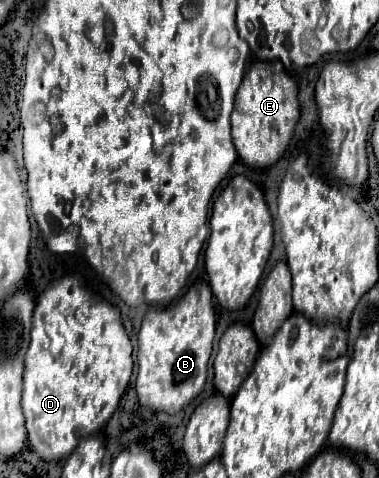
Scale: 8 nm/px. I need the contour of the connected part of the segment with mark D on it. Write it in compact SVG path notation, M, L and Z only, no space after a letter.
M71 274L65 276L59 284L47 288L43 294L39 294L35 310L33 310L33 328L31 328L31 344L25 356L25 374L23 374L23 412L25 412L25 420L27 420L27 432L29 432L29 448L33 452L37 452L41 456L41 460L45 462L57 462L57 460L65 460L65 456L69 456L69 452L73 452L73 448L77 448L77 440L81 440L81 436L93 436L93 432L101 432L105 428L105 424L109 422L111 414L117 410L119 400L129 384L131 372L133 372L133 346L131 340L123 328L119 310L115 306L111 306L107 300L103 300L101 296L93 294L91 290L85 288L83 284L83 276L81 274Z

